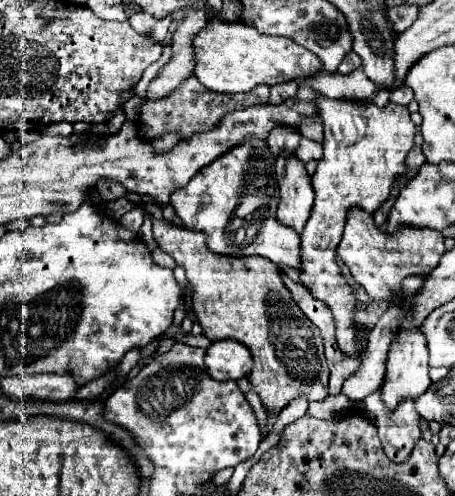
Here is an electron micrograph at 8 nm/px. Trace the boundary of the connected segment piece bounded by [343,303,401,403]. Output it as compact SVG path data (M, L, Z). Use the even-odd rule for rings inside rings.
M393 303L373 327L369 335L367 351L363 353L361 369L343 383L343 393L353 403L361 403L367 395L371 395L383 383L387 351L393 339L391 335L399 327L399 321L401 321L401 307Z

